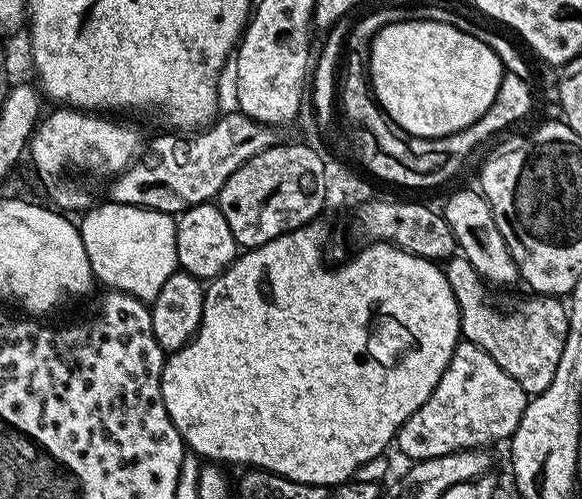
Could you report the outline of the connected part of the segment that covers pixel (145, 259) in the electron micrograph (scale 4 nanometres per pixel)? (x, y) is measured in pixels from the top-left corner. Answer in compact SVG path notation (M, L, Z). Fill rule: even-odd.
M104 201L91 207L81 219L78 228L95 278L106 287L152 303L179 268L175 216L146 207Z

